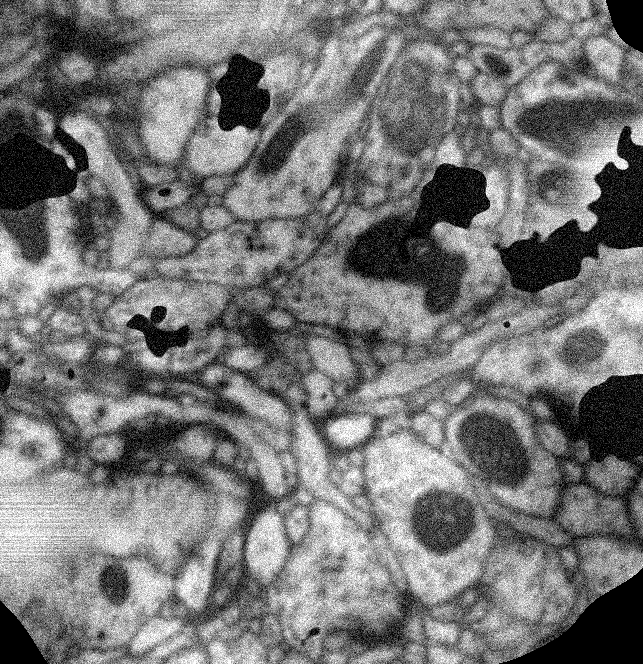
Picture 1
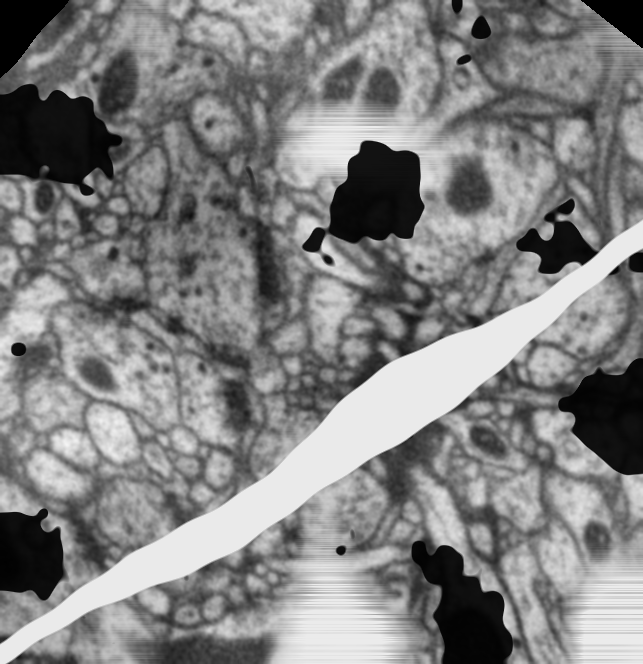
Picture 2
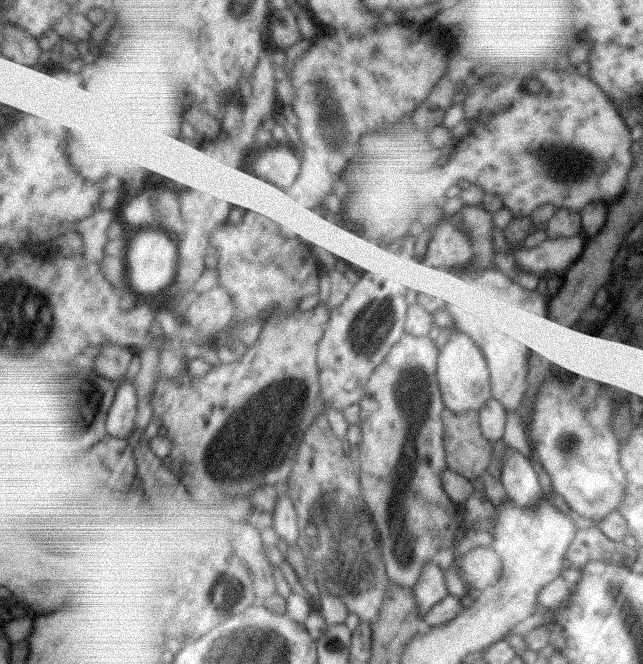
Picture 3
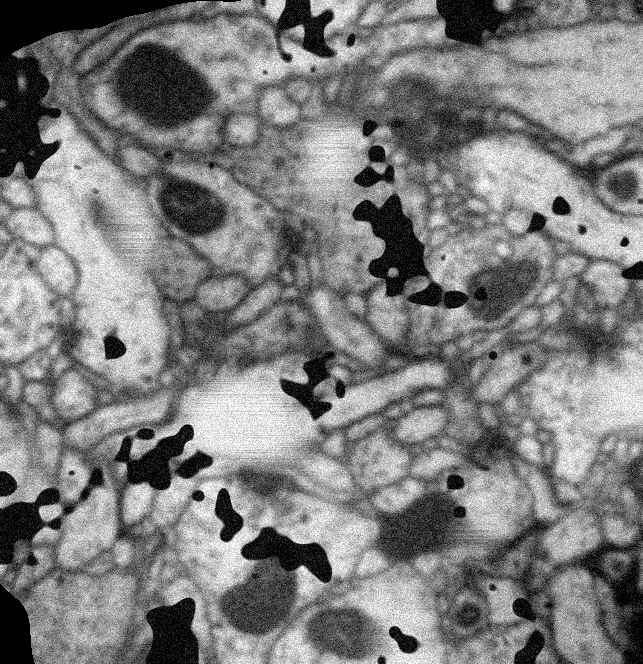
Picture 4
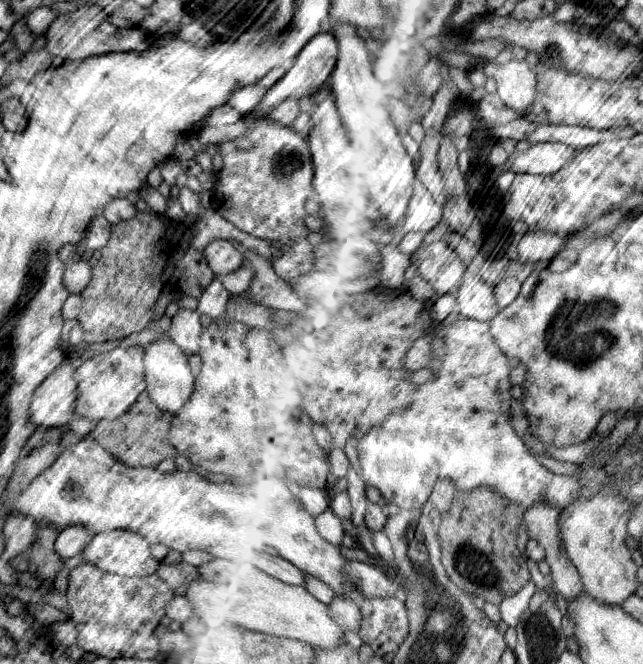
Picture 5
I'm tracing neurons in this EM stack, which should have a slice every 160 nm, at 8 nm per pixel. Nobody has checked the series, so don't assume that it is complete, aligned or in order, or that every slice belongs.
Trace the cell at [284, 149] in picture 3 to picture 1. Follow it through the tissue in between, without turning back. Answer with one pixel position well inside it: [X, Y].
[237, 388]

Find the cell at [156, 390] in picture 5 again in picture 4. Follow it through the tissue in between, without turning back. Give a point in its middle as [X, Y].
[224, 294]

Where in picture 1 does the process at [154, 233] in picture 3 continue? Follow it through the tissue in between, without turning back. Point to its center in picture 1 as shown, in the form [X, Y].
[343, 432]

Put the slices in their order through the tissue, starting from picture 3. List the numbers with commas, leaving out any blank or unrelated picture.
3, 1, 2, 5, 4

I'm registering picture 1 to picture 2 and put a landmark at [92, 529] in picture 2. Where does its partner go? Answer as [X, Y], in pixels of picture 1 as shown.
[124, 79]

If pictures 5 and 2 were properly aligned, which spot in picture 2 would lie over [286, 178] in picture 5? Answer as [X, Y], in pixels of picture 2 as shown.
[363, 496]

